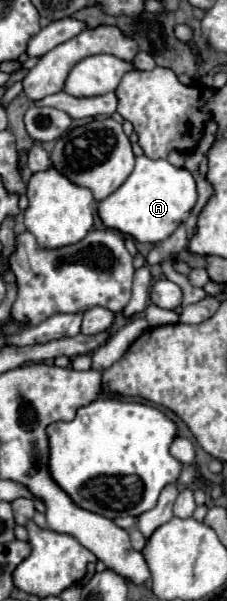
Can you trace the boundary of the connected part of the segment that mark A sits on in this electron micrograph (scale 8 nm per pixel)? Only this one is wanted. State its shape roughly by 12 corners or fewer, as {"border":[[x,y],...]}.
{"border":[[137,157],[99,203],[107,227],[157,245],[187,221],[185,167]]}

